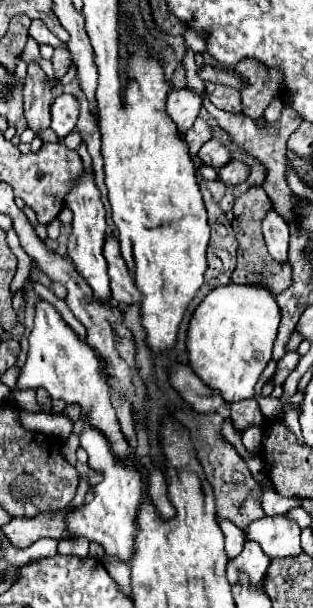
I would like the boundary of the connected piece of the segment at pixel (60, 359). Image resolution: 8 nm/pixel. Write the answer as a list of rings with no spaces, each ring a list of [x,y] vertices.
[[[38,301],[36,323],[28,341],[30,341],[28,359],[20,371],[16,389],[44,387],[52,399],[62,399],[68,405],[78,405],[80,419],[88,419],[90,427],[98,429],[108,439],[114,457],[124,459],[128,455],[128,441],[120,431],[116,411],[110,403],[108,385],[100,375],[102,367],[96,351],[88,343],[76,337],[76,333],[64,323],[62,315],[48,301]]]

